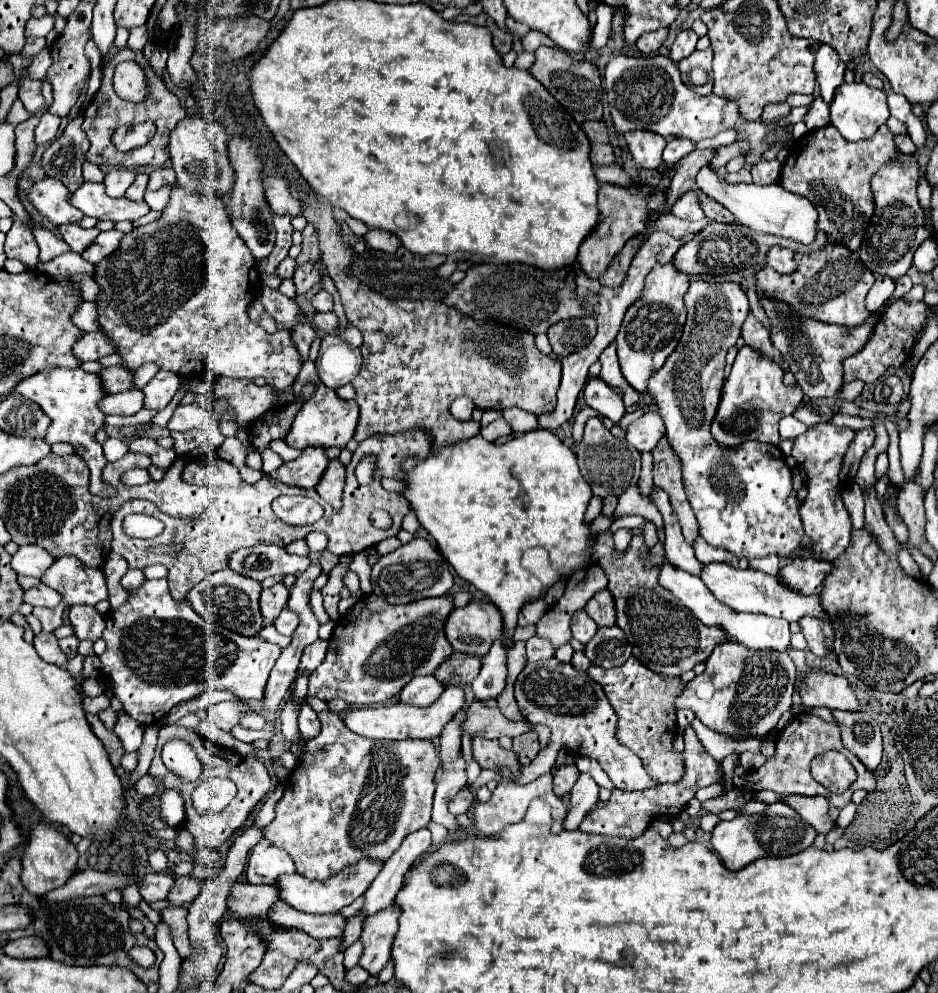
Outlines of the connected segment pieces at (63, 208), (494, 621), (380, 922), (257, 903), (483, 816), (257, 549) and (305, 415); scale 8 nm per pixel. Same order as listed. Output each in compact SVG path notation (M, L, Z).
M45 176L37 180L27 192L27 198L37 208L37 212L45 216L49 222L53 222L55 226L67 224L67 222L81 222L83 218L83 212L79 212L67 202L69 198L67 186L63 186L55 178Z
M471 600L465 608L451 612L445 634L455 652L481 658L495 640L503 640L503 618L491 602Z
M385 908L375 916L369 916L363 924L361 944L363 954L359 966L365 968L371 976L377 976L391 958L391 944L397 932L397 918L399 912L393 908Z
M235 882L227 900L227 908L237 916L261 916L279 900L279 892L275 886Z
M543 774L539 776L535 782L527 784L527 786L517 786L513 782L501 782L497 784L497 788L493 790L493 796L487 800L487 802L477 802L473 806L473 826L477 828L479 834L483 836L493 836L497 832L503 830L503 826L507 824L515 824L519 820L523 820L525 812L527 812L527 806L533 798L543 798L545 802L551 804L553 808L553 826L551 826L551 834L559 834L563 830L563 820L567 816L567 806L563 804L561 798L555 796L553 792L553 774Z
M251 546L239 548L229 556L229 566L233 572L253 580L265 580L269 576L279 574L293 574L299 576L311 560L307 556L293 556L287 554L281 546Z
M305 362L297 380L295 380L295 396L299 396L301 388L307 384L307 382L315 382L317 390L313 394L311 400L307 400L303 404L303 408L299 410L299 414L295 416L293 420L293 426L287 434L287 444L291 448L297 448L297 450L303 450L305 446L335 446L335 448L345 448L345 444L353 438L355 434L355 426L357 426L357 418L359 418L359 406L355 400L341 400L337 398L335 390L327 388L325 384L321 384L321 380L317 378L317 368L313 362Z

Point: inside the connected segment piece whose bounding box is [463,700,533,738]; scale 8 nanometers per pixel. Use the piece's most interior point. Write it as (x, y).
(481, 721)

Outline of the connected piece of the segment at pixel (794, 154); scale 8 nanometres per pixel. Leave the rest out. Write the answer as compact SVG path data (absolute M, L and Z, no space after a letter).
M885 124L871 140L859 142L847 142L833 126L819 128L791 142L789 156L781 168L781 184L789 192L807 196L819 214L819 230L823 230L831 240L845 244L855 252L861 246L863 234L875 208L869 188L871 174L889 162L895 154L897 146L893 142L891 130Z

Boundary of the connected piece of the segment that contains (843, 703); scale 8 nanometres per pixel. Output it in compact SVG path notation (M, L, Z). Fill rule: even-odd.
M811 668L803 676L801 684L801 702L807 708L825 706L825 708L839 708L839 710L859 710L855 692L851 690L845 676L837 676L819 668Z

